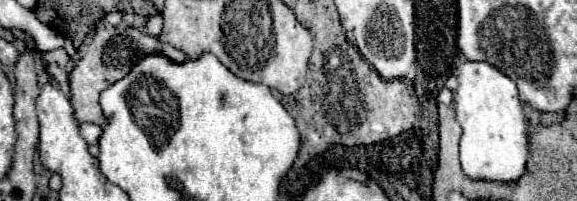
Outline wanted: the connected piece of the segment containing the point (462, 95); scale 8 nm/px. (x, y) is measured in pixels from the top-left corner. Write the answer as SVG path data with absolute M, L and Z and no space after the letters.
M465 61L459 67L457 75L459 87L453 93L453 107L457 113L457 121L463 129L459 143L459 159L463 173L473 181L499 181L499 183L515 183L525 175L527 155L529 155L529 121L523 115L523 103L517 95L517 85L505 77L499 69L493 69L489 63Z

